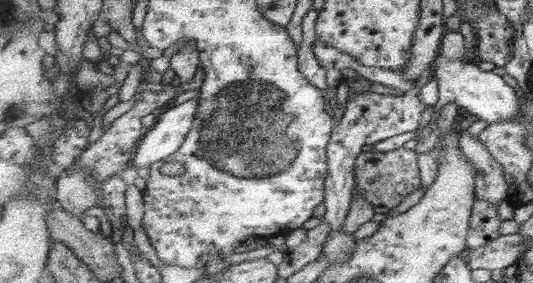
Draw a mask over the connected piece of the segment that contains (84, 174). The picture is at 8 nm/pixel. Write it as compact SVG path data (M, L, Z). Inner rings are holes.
M173 84L165 85L162 91L142 91L135 94L136 105L126 112L124 116L114 120L112 126L105 130L104 136L98 142L92 142L86 147L86 150L78 157L76 164L65 170L56 180L56 200L60 202L60 206L74 216L82 218L82 214L92 208L98 206L99 189L103 182L108 178L119 175L122 171L130 168L140 142L145 138L149 129L144 128L142 120L144 116L152 114L154 110L162 108L168 100L176 98L175 86Z

